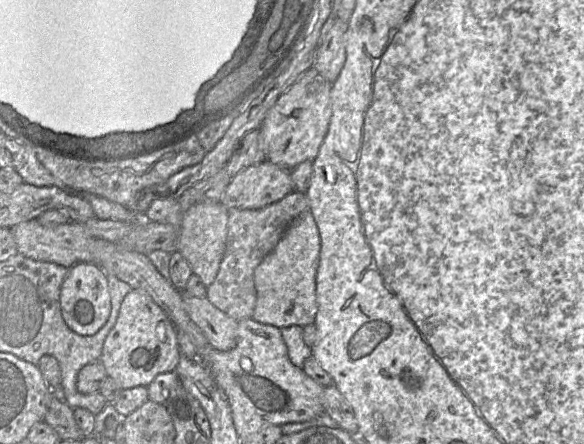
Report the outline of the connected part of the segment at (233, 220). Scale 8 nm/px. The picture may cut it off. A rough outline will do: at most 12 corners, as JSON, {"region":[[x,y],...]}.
{"region":[[299,191],[228,209],[225,252],[206,297],[252,318],[255,269],[309,211]]}

